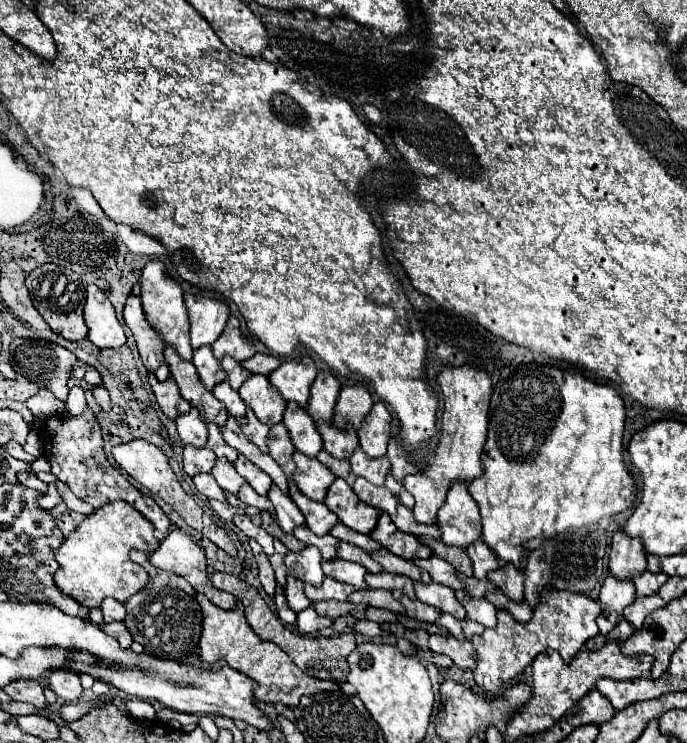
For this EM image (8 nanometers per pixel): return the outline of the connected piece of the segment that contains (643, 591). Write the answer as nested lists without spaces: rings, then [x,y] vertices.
[[[646,568],[646,572],[634,576],[632,582],[634,582],[634,586],[636,586],[636,594],[638,594],[638,596],[652,596],[652,594],[656,594],[658,588],[660,588],[660,582],[656,580],[656,574],[650,572],[648,568]]]

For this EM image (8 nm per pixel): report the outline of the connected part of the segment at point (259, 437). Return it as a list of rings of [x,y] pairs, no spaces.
[[[248,410],[248,422],[242,426],[242,432],[244,432],[244,434],[262,450],[262,452],[268,452],[266,440],[268,440],[270,426],[262,424],[262,422],[256,418],[256,414],[254,414],[252,410]]]

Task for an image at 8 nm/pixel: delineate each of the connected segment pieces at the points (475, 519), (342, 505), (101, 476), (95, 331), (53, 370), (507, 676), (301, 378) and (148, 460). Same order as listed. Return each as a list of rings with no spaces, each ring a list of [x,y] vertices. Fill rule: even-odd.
[[[454,482],[446,494],[446,502],[438,512],[442,542],[448,546],[466,548],[482,536],[478,506],[468,492],[466,482]]]
[[[342,478],[334,480],[324,504],[340,518],[340,522],[360,534],[370,534],[380,516],[380,510],[370,504],[362,504],[362,500],[358,500],[354,490]]]
[[[86,410],[78,418],[64,418],[64,416],[52,416],[44,422],[44,430],[40,430],[40,436],[44,440],[44,454],[48,462],[52,464],[52,474],[64,482],[80,500],[92,504],[94,508],[102,508],[108,502],[124,500],[132,504],[136,510],[140,510],[160,534],[168,534],[170,520],[164,512],[160,512],[160,506],[150,498],[140,494],[118,470],[114,470],[102,450],[102,434],[96,416]]]
[[[96,286],[86,288],[84,320],[88,326],[88,340],[98,348],[120,348],[126,344],[124,328],[120,326],[108,296]]]
[[[14,338],[12,344],[10,344],[10,364],[12,368],[28,378],[30,382],[36,382],[38,386],[44,386],[48,388],[58,400],[66,400],[68,396],[68,380],[70,380],[70,372],[76,368],[76,366],[84,366],[86,368],[86,382],[90,386],[102,386],[102,378],[98,374],[96,368],[80,362],[70,350],[54,344],[54,342],[44,342],[44,340],[30,340],[30,338]]]
[[[554,588],[542,592],[538,608],[534,610],[532,620],[526,624],[514,620],[506,610],[498,610],[496,628],[486,628],[480,636],[472,638],[476,650],[476,668],[474,668],[476,684],[486,692],[500,694],[508,686],[508,682],[516,678],[528,664],[532,664],[532,660],[546,648],[560,652],[560,656],[566,662],[572,660],[572,656],[580,652],[584,642],[598,634],[596,626],[598,614],[600,614],[600,604],[594,602],[588,594],[562,592]]]
[[[310,356],[304,358],[294,358],[290,362],[284,362],[280,368],[276,368],[270,374],[270,382],[280,390],[280,394],[284,396],[286,402],[294,400],[300,406],[308,404],[308,394],[310,394],[310,386],[316,378],[316,364]]]
[[[132,440],[132,442],[128,442],[128,444],[116,446],[116,448],[112,450],[112,456],[114,456],[114,460],[118,462],[118,466],[120,466],[122,470],[126,470],[136,482],[140,482],[140,484],[146,486],[152,494],[156,494],[156,496],[160,496],[164,502],[168,502],[168,504],[184,518],[184,522],[186,522],[190,528],[198,530],[204,538],[208,538],[210,542],[214,542],[214,544],[216,544],[218,548],[222,548],[226,554],[236,556],[236,546],[234,546],[232,538],[228,536],[228,532],[222,530],[220,526],[216,526],[216,524],[212,522],[212,518],[210,518],[208,514],[204,514],[204,510],[192,500],[192,496],[188,496],[188,494],[182,490],[182,486],[180,486],[176,474],[172,472],[170,464],[168,464],[168,458],[162,454],[160,448],[156,448],[154,444],[150,444],[150,442],[146,442],[146,440]]]

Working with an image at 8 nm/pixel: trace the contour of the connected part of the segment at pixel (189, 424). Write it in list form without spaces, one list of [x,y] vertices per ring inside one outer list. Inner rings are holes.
[[[192,408],[184,416],[178,416],[176,426],[178,426],[178,434],[180,434],[184,444],[194,444],[198,448],[206,446],[206,440],[208,440],[206,422],[202,420],[202,416],[200,416],[200,412],[196,408]]]

